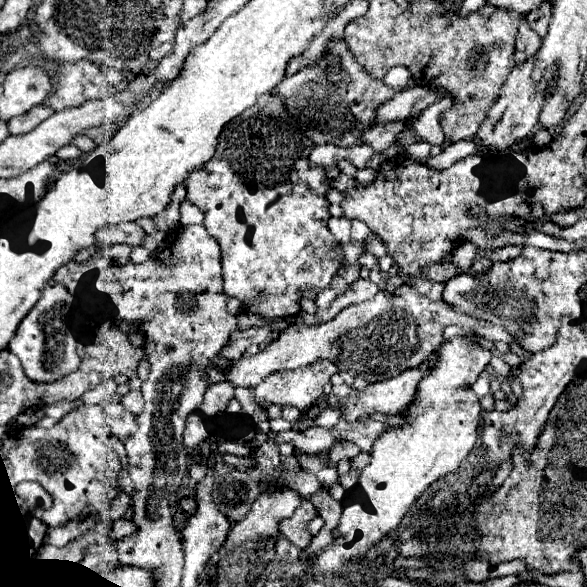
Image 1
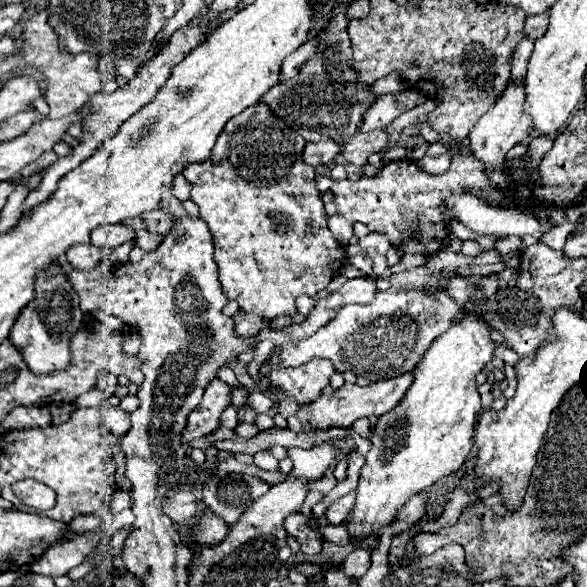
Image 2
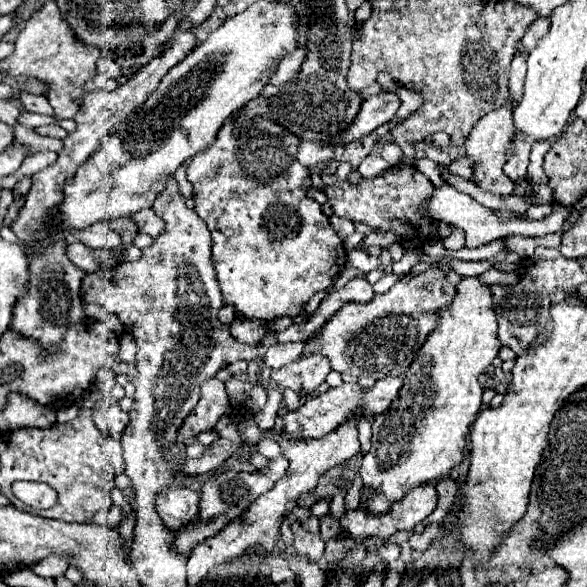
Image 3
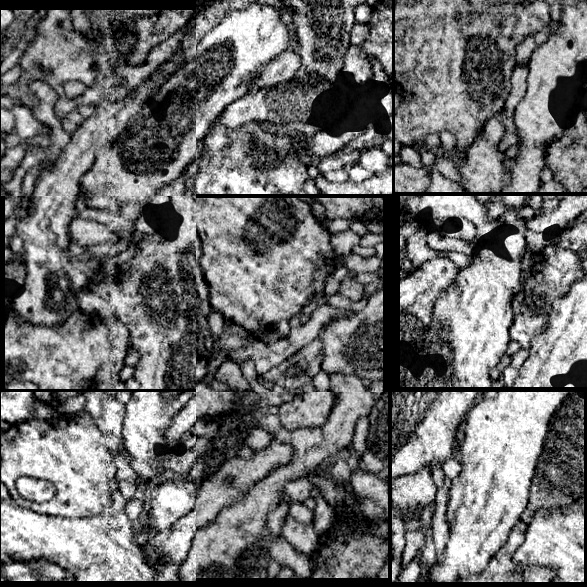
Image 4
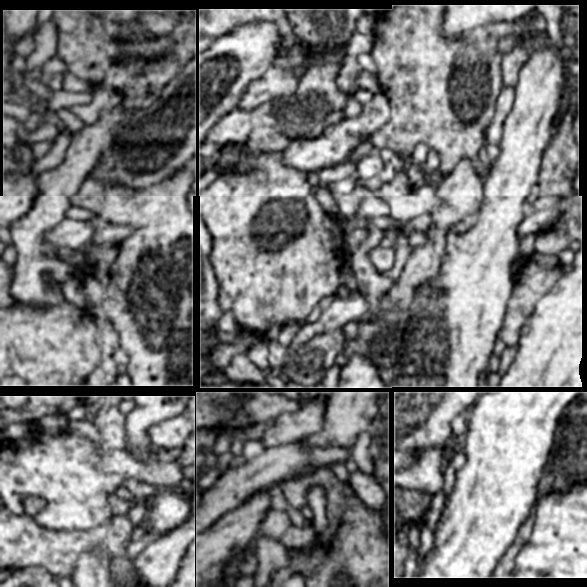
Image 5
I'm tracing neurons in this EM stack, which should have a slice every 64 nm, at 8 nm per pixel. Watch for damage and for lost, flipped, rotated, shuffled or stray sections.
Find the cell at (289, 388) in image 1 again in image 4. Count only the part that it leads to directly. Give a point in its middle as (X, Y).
(296, 374)

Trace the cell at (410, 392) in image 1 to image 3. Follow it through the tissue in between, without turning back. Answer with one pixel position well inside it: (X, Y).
(325, 413)

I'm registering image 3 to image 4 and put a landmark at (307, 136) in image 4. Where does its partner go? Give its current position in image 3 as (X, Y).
(307, 138)

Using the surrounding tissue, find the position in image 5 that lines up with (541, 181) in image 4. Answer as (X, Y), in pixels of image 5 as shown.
(530, 190)

